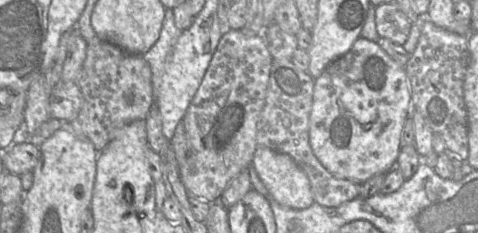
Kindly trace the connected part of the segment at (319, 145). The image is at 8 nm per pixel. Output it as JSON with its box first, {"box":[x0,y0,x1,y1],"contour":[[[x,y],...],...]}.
{"box":[309,36,410,183],"contour":[[[360,36],[346,54],[331,62],[315,79],[309,117],[309,141],[314,155],[337,178],[364,183],[377,174],[386,174],[396,167],[410,100],[405,67],[394,61],[377,42]]]}

